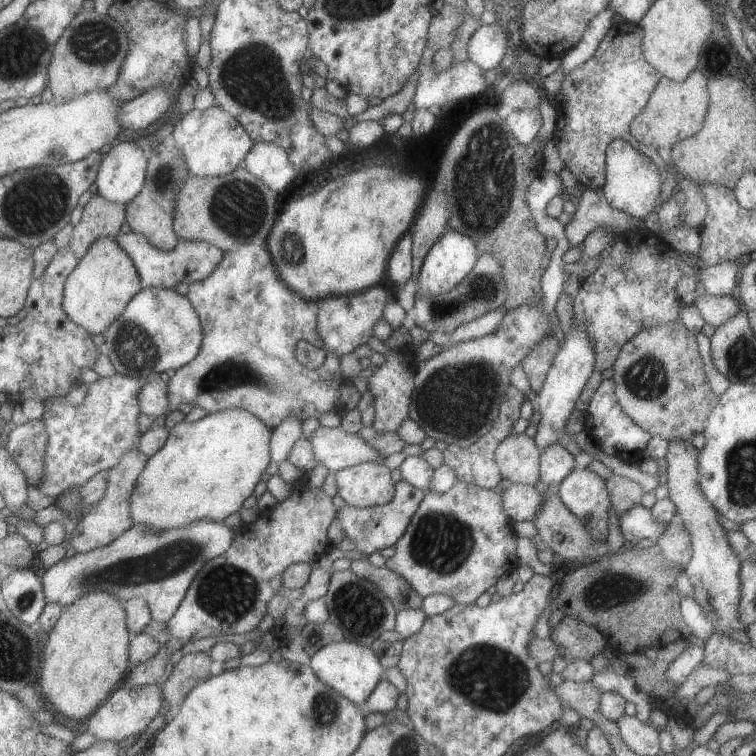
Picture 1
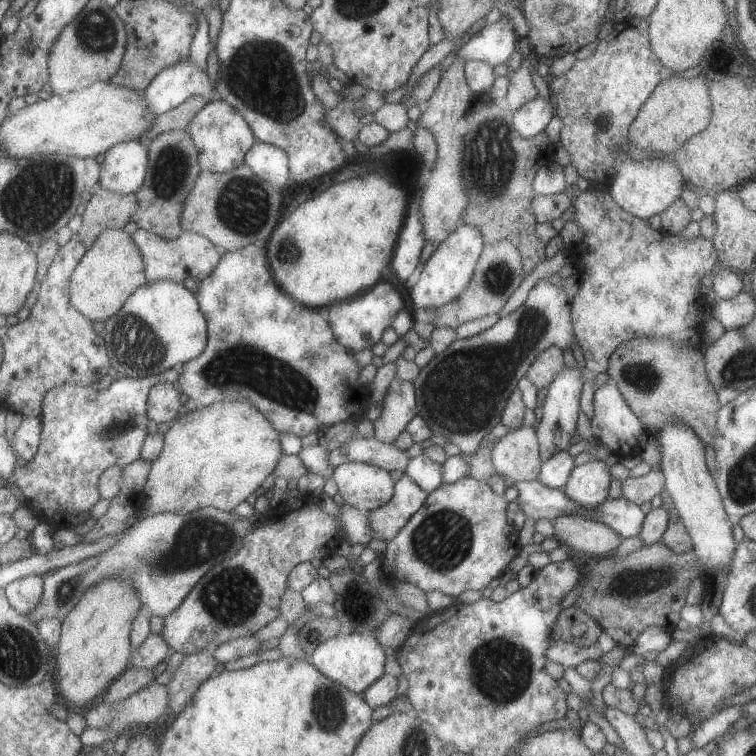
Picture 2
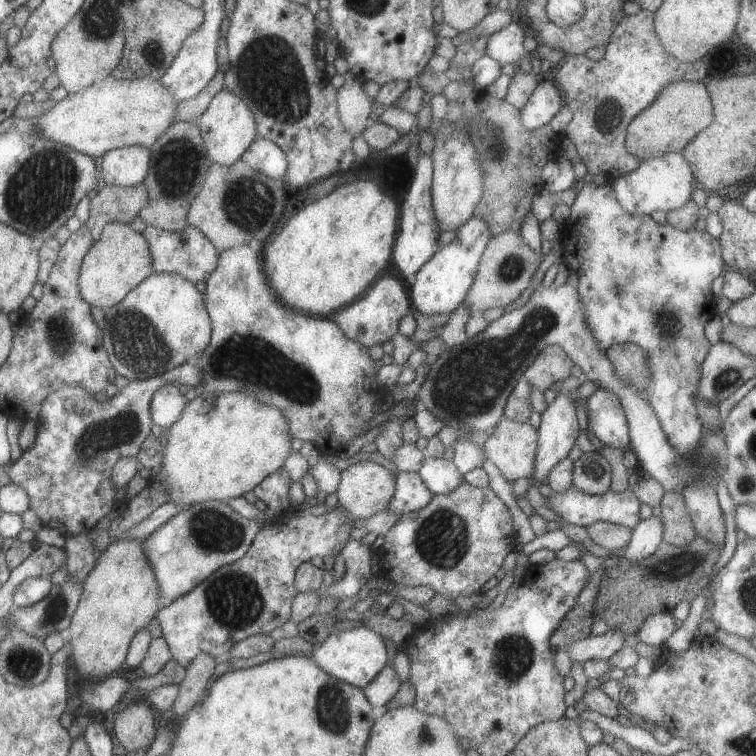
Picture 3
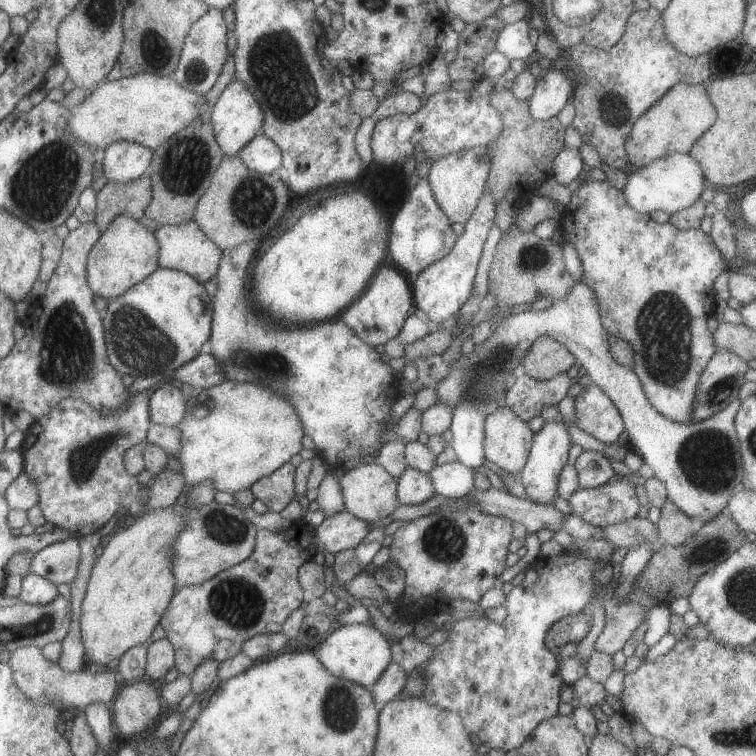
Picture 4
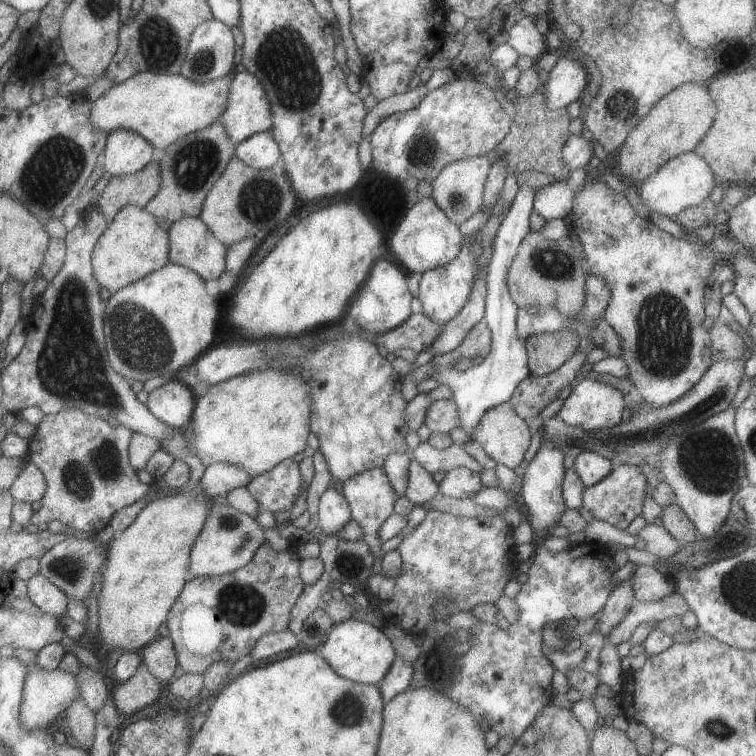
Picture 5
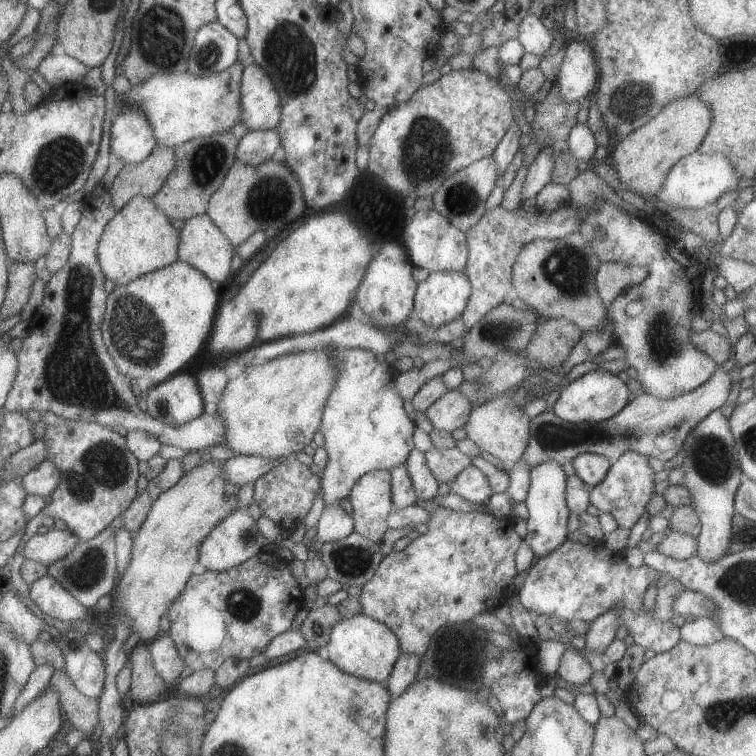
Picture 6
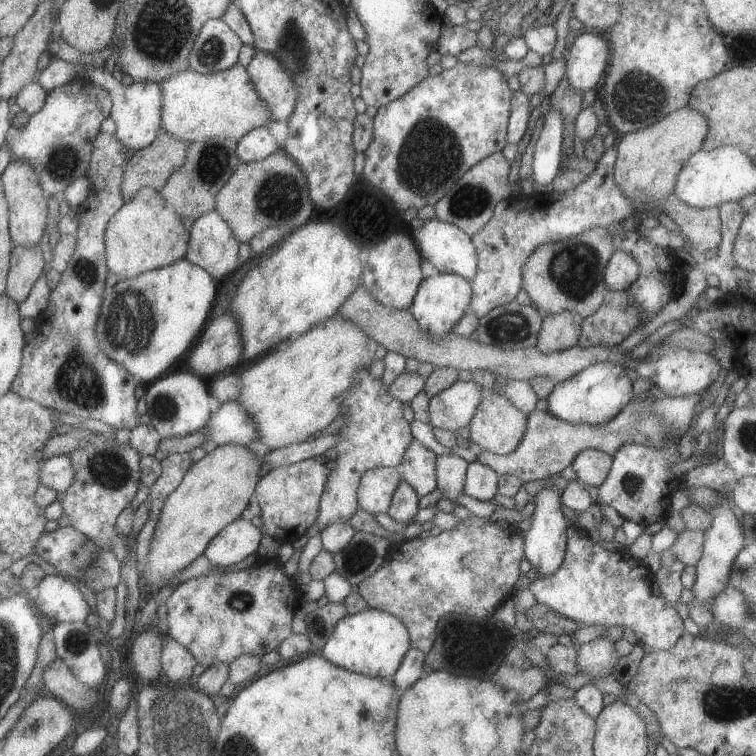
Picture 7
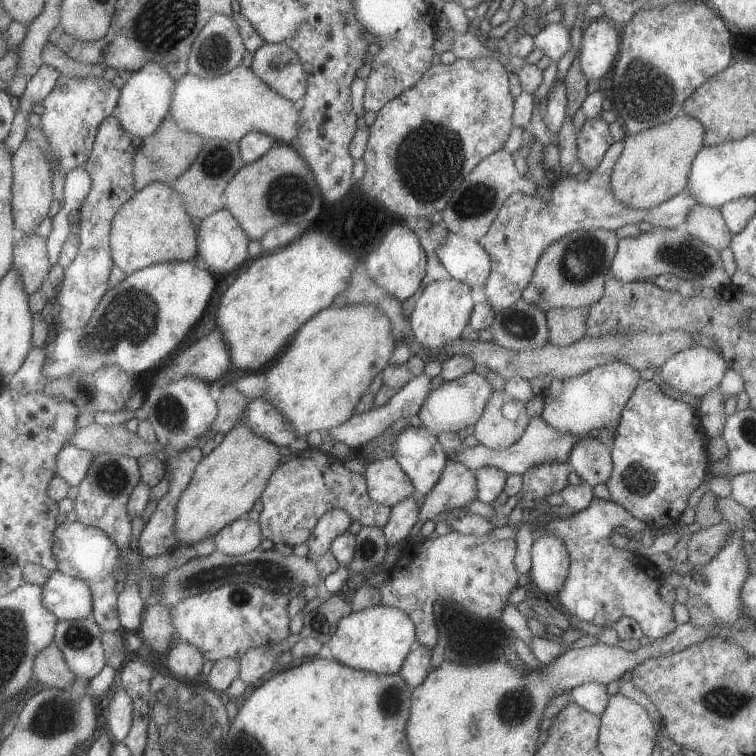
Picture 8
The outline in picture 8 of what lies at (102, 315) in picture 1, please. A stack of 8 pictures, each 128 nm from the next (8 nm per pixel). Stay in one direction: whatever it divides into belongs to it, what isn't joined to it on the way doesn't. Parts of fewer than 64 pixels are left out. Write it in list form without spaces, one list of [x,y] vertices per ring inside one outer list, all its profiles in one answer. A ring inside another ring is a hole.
[[[152,182],[135,191],[119,206],[110,226],[111,260],[126,275],[157,263],[191,261],[198,253],[197,234],[183,200],[163,182]]]

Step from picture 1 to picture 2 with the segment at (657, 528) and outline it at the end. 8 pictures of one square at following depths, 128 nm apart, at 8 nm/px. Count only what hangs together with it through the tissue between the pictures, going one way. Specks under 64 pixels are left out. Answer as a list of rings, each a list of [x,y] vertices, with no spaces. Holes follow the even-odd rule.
[[[539,480],[515,482],[513,487],[518,490],[517,504],[519,504],[524,518],[533,518],[535,521],[539,518],[546,518],[550,521],[555,520],[558,516],[573,516],[573,514],[577,514],[581,518],[606,524],[609,528],[615,530],[622,539],[629,536],[637,537],[639,530],[641,530],[644,518],[643,512],[639,509],[639,505],[633,504],[633,502],[629,502],[623,497],[605,498],[597,508],[585,510],[585,508],[577,506],[573,500],[569,500],[562,489],[545,486]]]

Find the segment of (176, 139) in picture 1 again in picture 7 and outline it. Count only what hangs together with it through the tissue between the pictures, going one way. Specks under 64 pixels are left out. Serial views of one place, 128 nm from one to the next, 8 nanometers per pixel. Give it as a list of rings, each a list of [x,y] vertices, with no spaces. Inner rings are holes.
[[[256,49],[245,70],[259,100],[269,110],[271,121],[287,121],[297,102],[297,90],[291,74],[275,56]]]

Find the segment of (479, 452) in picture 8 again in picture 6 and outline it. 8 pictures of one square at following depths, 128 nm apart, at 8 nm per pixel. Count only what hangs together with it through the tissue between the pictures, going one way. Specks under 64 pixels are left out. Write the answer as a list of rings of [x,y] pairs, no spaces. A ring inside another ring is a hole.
[[[717,365],[711,378],[681,396],[659,399],[651,394],[642,393],[628,402],[615,416],[601,422],[568,423],[561,420],[550,408],[530,418],[529,438],[521,460],[525,460],[527,470],[555,460],[559,466],[572,460],[581,453],[595,453],[604,456],[610,463],[627,452],[641,456],[670,460],[680,450],[689,431],[713,410],[724,406],[729,396],[729,374]]]

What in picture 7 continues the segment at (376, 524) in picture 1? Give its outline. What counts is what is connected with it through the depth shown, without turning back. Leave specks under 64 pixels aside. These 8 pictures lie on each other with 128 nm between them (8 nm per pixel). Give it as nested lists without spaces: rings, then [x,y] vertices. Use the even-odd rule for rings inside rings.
[[[411,438],[403,458],[399,462],[402,479],[411,486],[417,496],[425,496],[436,488],[435,454]]]

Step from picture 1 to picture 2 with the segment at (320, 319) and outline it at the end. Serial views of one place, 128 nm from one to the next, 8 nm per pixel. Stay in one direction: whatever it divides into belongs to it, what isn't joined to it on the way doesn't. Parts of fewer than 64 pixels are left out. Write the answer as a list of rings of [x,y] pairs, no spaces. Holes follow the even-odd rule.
[[[381,279],[370,289],[355,295],[350,300],[330,304],[327,322],[331,326],[336,342],[339,342],[343,348],[356,353],[365,348],[371,349],[377,344],[381,340],[381,334],[391,326],[391,321],[403,308],[403,300],[399,292],[389,282]]]

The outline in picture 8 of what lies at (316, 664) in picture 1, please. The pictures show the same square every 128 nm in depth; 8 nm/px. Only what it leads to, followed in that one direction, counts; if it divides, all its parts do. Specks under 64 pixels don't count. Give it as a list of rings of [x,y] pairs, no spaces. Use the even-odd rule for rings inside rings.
[[[375,605],[351,612],[337,621],[335,632],[327,642],[333,659],[355,670],[377,674],[398,674],[409,651],[416,645],[411,619],[397,608]]]

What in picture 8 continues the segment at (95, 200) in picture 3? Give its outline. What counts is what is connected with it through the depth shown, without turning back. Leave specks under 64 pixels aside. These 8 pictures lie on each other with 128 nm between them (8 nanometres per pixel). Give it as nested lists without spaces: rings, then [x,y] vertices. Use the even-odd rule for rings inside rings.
[[[167,114],[157,130],[153,134],[145,136],[135,151],[132,170],[135,190],[137,191],[152,182],[163,182],[163,184],[172,186],[174,180],[177,180],[177,177],[193,164],[193,160],[197,158],[203,144],[205,144],[205,140],[201,136],[197,136],[189,130],[181,130],[175,124],[175,120],[171,118],[171,114]]]

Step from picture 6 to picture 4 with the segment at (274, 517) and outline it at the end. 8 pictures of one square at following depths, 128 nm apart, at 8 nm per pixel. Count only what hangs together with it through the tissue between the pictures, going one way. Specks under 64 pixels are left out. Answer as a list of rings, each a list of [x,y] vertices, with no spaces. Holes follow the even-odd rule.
[[[285,462],[271,474],[255,481],[249,486],[249,490],[269,511],[279,513],[293,500],[293,475],[293,464]]]

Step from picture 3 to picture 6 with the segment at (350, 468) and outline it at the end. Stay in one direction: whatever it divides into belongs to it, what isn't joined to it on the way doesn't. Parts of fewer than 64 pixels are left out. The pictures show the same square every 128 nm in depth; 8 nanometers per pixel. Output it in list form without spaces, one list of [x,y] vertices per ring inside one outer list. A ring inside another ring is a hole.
[[[385,469],[366,472],[349,491],[354,531],[371,542],[381,543],[387,530],[387,515],[394,509],[390,497],[390,472]]]

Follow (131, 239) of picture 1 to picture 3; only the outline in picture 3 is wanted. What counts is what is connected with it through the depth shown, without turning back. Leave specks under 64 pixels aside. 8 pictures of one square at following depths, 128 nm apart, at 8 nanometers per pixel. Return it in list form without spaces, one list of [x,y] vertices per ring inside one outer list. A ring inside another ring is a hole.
[[[188,225],[183,231],[168,232],[156,227],[146,228],[141,232],[149,250],[152,273],[168,273],[178,275],[180,278],[195,284],[204,281],[216,268],[219,250],[199,230]]]

